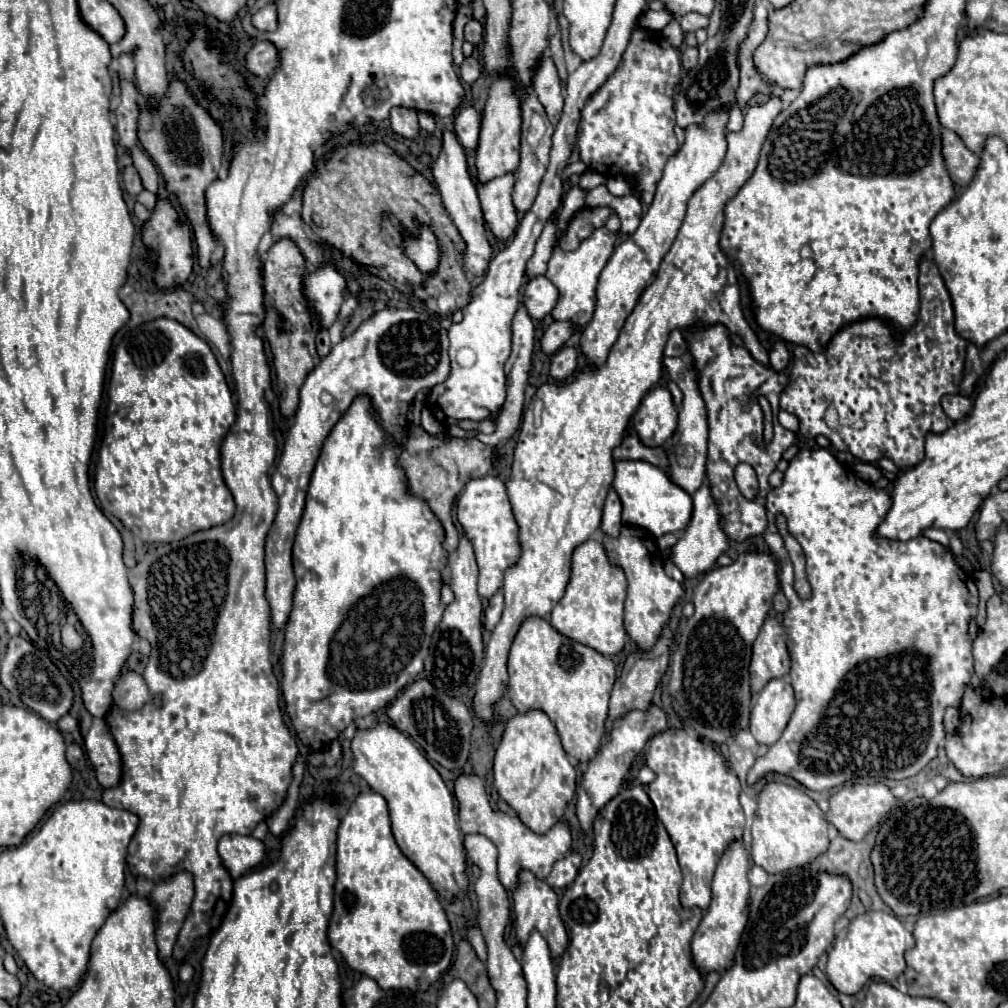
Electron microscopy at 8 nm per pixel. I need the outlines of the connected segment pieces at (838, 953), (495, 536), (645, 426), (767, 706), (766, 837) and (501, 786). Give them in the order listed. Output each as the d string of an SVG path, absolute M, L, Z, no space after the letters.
M864 912L850 924L852 930L850 926L846 928L846 940L842 932L842 936L834 938L832 950L828 952L826 976L832 986L842 994L858 994L860 988L870 980L894 982L906 970L904 952L914 946L912 934L896 916L886 912Z
M484 476L484 478L470 480L466 484L466 488L462 490L460 498L458 498L456 516L458 516L458 522L462 524L464 536L474 546L476 562L478 562L478 568L480 568L478 594L482 598L492 598L502 586L504 568L514 564L518 554L520 554L518 524L514 520L504 482L496 476Z
M662 386L652 388L638 406L632 422L634 430L646 446L662 446L674 434L678 422L670 392Z
M786 678L770 680L758 694L750 712L750 732L758 744L772 746L794 712L794 690Z
M782 782L766 784L758 796L758 810L756 810L756 818L752 824L752 850L750 852L752 852L754 864L762 866L768 874L780 874L780 872L788 872L788 870L810 864L814 858L818 858L826 850L828 850L828 822L824 820L824 814L818 808L818 804L796 786L788 786Z
M530 710L508 720L494 758L494 786L532 832L544 834L560 822L576 796L576 770L568 762L560 736L544 712Z

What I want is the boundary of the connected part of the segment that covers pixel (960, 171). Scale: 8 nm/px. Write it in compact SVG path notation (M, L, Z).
M940 128L940 134L942 134L942 156L944 156L946 170L952 178L952 182L958 188L964 188L972 180L980 160L974 152L970 152L964 146L964 142L952 130Z

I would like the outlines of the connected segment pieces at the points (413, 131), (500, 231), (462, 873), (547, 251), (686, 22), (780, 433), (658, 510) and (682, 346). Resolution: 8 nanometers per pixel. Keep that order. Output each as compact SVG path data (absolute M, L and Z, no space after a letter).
M392 108L390 110L390 126L396 134L406 136L406 138L416 138L418 136L418 118L412 108Z
M504 174L478 186L484 220L500 242L506 242L516 232L518 226L516 208L512 206L512 188L514 188L512 174Z
M376 724L368 730L358 730L352 740L354 770L372 790L388 802L392 832L402 854L426 876L434 890L444 900L456 900L468 890L466 850L456 822L454 796L446 788L438 770L414 746L414 742L390 724Z
M550 220L538 242L536 242L536 248L534 248L534 254L532 258L528 260L528 266L526 266L526 276L538 276L538 274L546 274L546 268L548 268L548 260L550 260L550 254L552 254L552 248L554 248L554 236L556 236L556 226L554 222Z
M696 12L686 14L680 22L682 22L682 28L684 28L684 30L698 30L698 28L704 28L704 16L702 16L702 14L696 14Z
M774 416L774 438L768 444L768 450L772 450L772 454L782 454L788 446L792 446L792 442L794 442L794 432L782 428Z
M616 460L614 462L616 476L612 482L612 488L620 496L622 502L622 522L628 526L640 526L648 530L654 536L662 536L668 532L680 532L690 522L692 514L692 498L676 486L666 472L662 472L658 466L652 466L648 462L640 460Z
M672 330L670 332L670 338L666 342L666 350L664 354L666 356L682 356L686 352L686 342L682 338L682 332L680 330Z

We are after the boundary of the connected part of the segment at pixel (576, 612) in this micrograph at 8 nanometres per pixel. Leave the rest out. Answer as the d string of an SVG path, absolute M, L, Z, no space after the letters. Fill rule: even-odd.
M586 540L576 546L572 554L572 576L566 586L564 598L554 606L550 624L566 638L594 648L604 656L618 654L624 648L624 600L626 578L624 572L608 562L606 550L596 540Z

